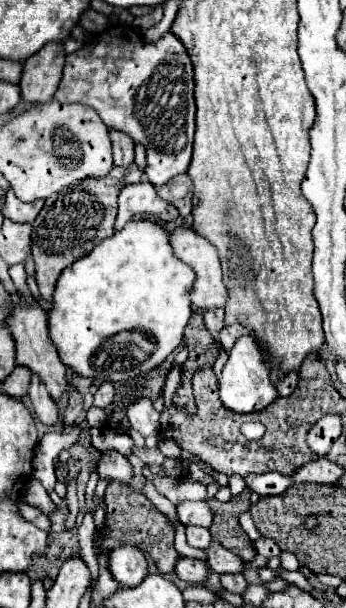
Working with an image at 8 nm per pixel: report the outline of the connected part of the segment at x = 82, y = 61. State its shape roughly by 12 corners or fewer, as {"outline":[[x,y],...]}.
{"outline":[[104,31],[54,95],[146,147],[146,177],[186,173],[194,65],[166,31]]}

